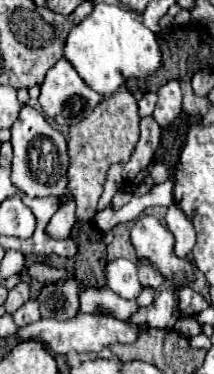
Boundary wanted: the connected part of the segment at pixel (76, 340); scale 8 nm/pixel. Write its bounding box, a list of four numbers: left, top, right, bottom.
[18,314,140,354]

